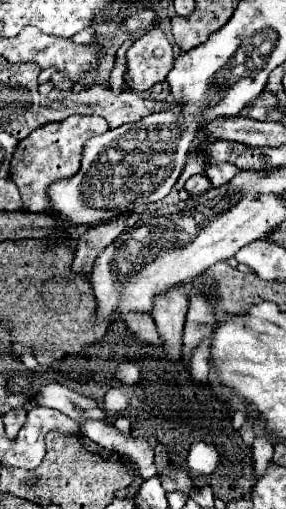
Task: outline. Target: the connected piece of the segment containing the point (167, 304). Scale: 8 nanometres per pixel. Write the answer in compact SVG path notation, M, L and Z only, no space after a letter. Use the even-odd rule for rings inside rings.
M183 286L175 288L175 292L167 292L167 296L159 296L159 304L155 304L155 312L151 314L159 334L163 336L163 354L167 360L181 358L181 338L185 326L189 300L183 294Z

